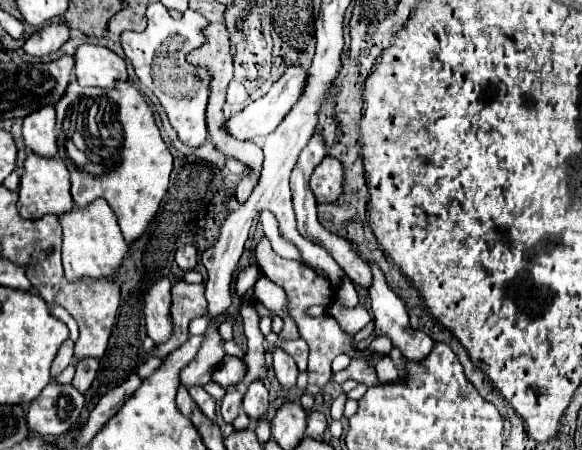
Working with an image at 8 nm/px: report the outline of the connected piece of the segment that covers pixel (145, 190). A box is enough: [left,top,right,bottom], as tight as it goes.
[55,80,173,244]

